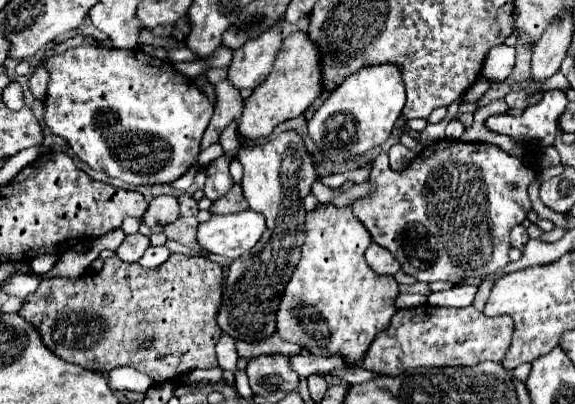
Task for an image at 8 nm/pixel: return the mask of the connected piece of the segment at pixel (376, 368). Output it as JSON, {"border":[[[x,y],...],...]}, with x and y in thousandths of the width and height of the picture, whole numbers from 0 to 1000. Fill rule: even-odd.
{"border":[[[723,757],[689,767],[675,817],[661,822],[654,842],[643,851],[633,891],[619,901],[602,901],[595,881],[543,881],[543,876],[515,876],[508,881],[508,911],[522,931],[539,926],[577,926],[581,916],[602,911],[633,911],[654,926],[692,931],[717,911],[751,911],[751,906],[828,906],[835,896],[856,891],[873,896],[880,866],[887,861],[894,797],[883,777],[873,782],[842,782],[824,757],[810,762],[762,762],[762,757]]]}

